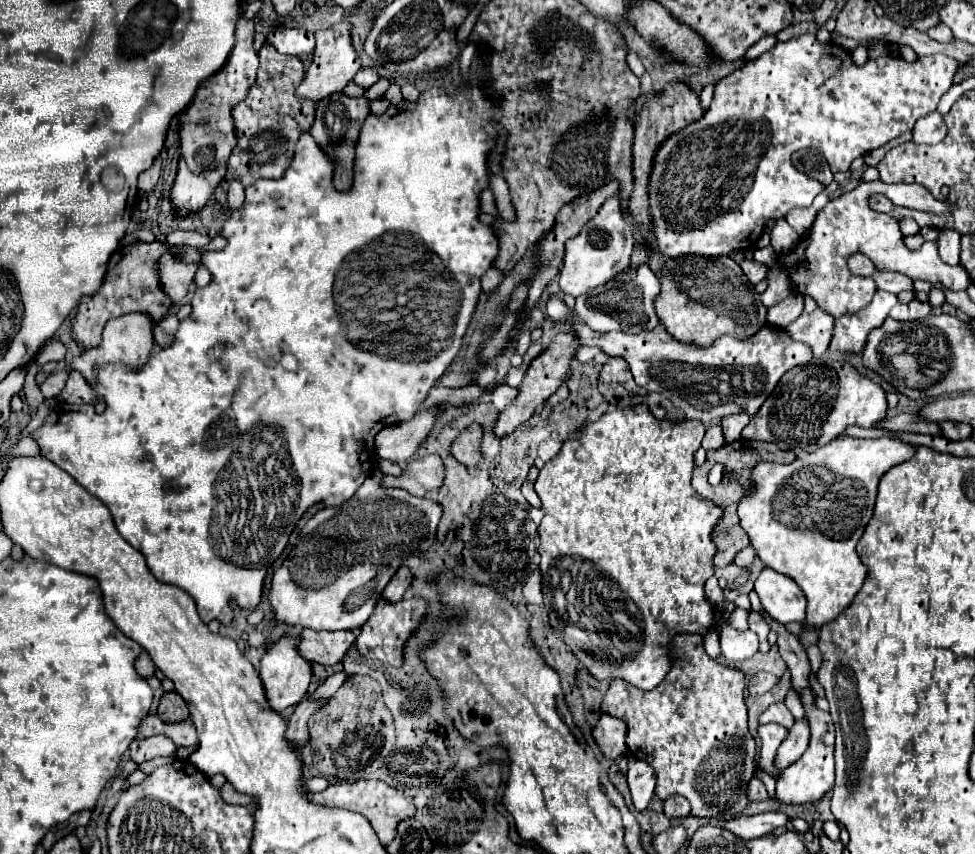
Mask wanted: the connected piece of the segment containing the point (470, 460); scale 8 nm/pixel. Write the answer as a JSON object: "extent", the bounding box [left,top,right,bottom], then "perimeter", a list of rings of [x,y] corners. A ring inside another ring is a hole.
{"extent":[452,425,482,467],"perimeter":[[[470,425],[454,443],[452,443],[452,455],[466,467],[478,467],[482,463],[482,453],[480,453],[480,441],[482,439],[482,427],[480,425]]]}

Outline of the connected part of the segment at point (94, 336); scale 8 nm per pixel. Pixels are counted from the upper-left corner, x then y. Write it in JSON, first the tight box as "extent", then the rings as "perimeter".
{"extent":[72,243,172,349],"perimeter":[[[130,243],[124,247],[118,247],[110,261],[108,261],[108,273],[106,279],[100,287],[98,293],[82,297],[80,305],[78,305],[78,313],[72,319],[72,337],[78,341],[78,345],[82,349],[90,349],[96,347],[100,343],[100,333],[106,325],[106,321],[132,313],[132,311],[142,311],[142,313],[150,313],[150,317],[154,319],[154,323],[158,323],[162,319],[162,315],[170,309],[172,301],[170,297],[162,291],[160,283],[158,283],[158,275],[154,271],[154,263],[158,261],[160,253],[164,253],[166,247],[162,247],[162,251],[154,251],[154,243]]]}

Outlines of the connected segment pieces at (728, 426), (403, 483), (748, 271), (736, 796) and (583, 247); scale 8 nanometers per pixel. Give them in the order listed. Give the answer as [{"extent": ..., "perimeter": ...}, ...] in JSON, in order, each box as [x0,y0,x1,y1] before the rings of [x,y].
[{"extent":[722,413,750,443],"perimeter":[[[740,413],[740,415],[736,415],[736,417],[724,417],[724,421],[722,421],[722,431],[724,431],[726,443],[732,443],[732,441],[740,439],[740,433],[742,433],[742,429],[748,425],[748,421],[750,421],[750,417],[748,417],[746,413]]]},{"extent":[384,455,444,497],"perimeter":[[[424,455],[410,461],[400,477],[384,477],[384,485],[402,487],[412,495],[424,497],[432,489],[440,489],[444,483],[444,463],[438,455]]]},{"extent":[740,261,768,283],"perimeter":[[[742,261],[740,263],[740,267],[742,267],[742,271],[744,271],[744,275],[750,279],[750,283],[760,283],[762,279],[766,279],[766,275],[768,275],[768,267],[766,265],[762,265],[762,263],[758,263],[758,261]]]},{"extent":[600,635,756,819],"perimeter":[[[676,635],[670,641],[670,661],[672,667],[664,681],[652,689],[642,691],[624,679],[614,679],[610,689],[602,699],[600,711],[622,719],[628,727],[626,743],[632,755],[640,761],[646,761],[656,773],[656,795],[660,799],[668,799],[672,793],[684,795],[692,805],[692,815],[696,817],[724,817],[730,819],[742,809],[746,809],[746,785],[756,773],[756,743],[754,737],[748,733],[748,717],[746,717],[746,703],[744,703],[744,673],[734,667],[720,665],[718,661],[710,659],[704,651],[700,635]]]},{"extent":[560,197,634,297],"perimeter":[[[610,197],[602,205],[600,213],[592,221],[588,221],[588,225],[584,225],[580,235],[568,239],[564,265],[560,273],[560,289],[572,297],[578,297],[608,283],[618,273],[624,273],[630,265],[632,243],[634,235],[630,225],[624,221],[620,197]]]}]

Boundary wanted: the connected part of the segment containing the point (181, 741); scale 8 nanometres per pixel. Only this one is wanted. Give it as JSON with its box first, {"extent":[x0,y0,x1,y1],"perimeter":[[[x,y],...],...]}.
{"extent":[168,719,198,747],"perimeter":[[[192,719],[180,721],[178,723],[178,735],[174,731],[174,735],[168,735],[168,737],[172,737],[172,741],[176,745],[184,745],[184,747],[196,747],[198,745],[198,735],[196,735],[196,727],[194,727]]]}

